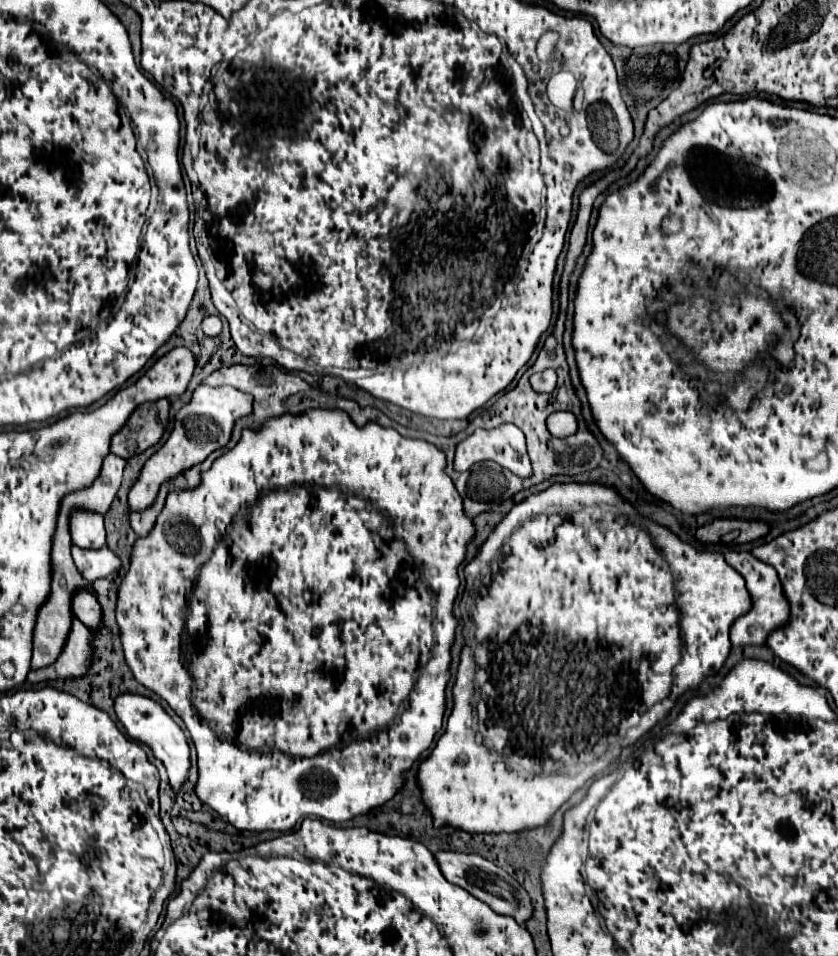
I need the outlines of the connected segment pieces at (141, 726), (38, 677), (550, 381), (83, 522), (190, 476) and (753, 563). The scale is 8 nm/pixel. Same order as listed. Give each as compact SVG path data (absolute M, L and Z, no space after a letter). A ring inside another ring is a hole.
M124 693L124 695L116 697L114 711L118 715L118 721L124 725L126 733L132 735L132 739L138 739L138 741L146 743L154 751L154 755L166 765L168 777L170 777L170 785L174 789L180 787L180 783L186 781L186 777L188 777L190 747L188 747L188 741L186 741L184 733L172 721L172 717L164 711L164 707L160 703L156 703L154 699L148 699L148 697L142 697L142 695Z
M72 617L72 627L70 635L66 639L66 647L58 655L58 659L50 667L42 667L36 671L28 673L30 683L40 683L40 681L52 681L52 679L68 679L68 677L78 677L86 671L86 663L90 661L90 641L92 633L90 629L78 619Z
M542 371L542 373L534 373L530 377L530 383L532 383L532 389L534 391L548 391L552 393L554 387L556 387L556 373L554 371Z
M74 511L74 519L70 519L70 535L74 545L82 549L104 547L102 515L94 515L94 511Z
M222 447L222 449L218 449L218 451L214 451L204 463L198 463L198 465L194 465L194 467L190 467L190 469L186 469L182 475L186 475L186 487L190 487L190 483L194 483L194 479L200 479L200 473L202 471L206 471L210 465L212 465L212 461L216 459L216 457L220 457L222 453L224 453L226 449Z
M728 551L724 559L730 567L734 567L748 583L748 591L752 595L752 611L738 617L730 627L730 641L732 645L764 645L770 631L784 625L788 621L788 601L782 595L782 585L774 567L754 559L748 551Z

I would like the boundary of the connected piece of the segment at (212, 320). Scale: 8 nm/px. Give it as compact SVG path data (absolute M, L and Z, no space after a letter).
M210 315L202 321L202 331L208 335L208 337L216 337L218 333L222 331L222 321L220 317L216 315Z

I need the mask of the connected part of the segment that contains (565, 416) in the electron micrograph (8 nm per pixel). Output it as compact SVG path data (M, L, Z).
M556 411L548 417L548 431L554 437L568 437L576 433L576 417L568 411Z

